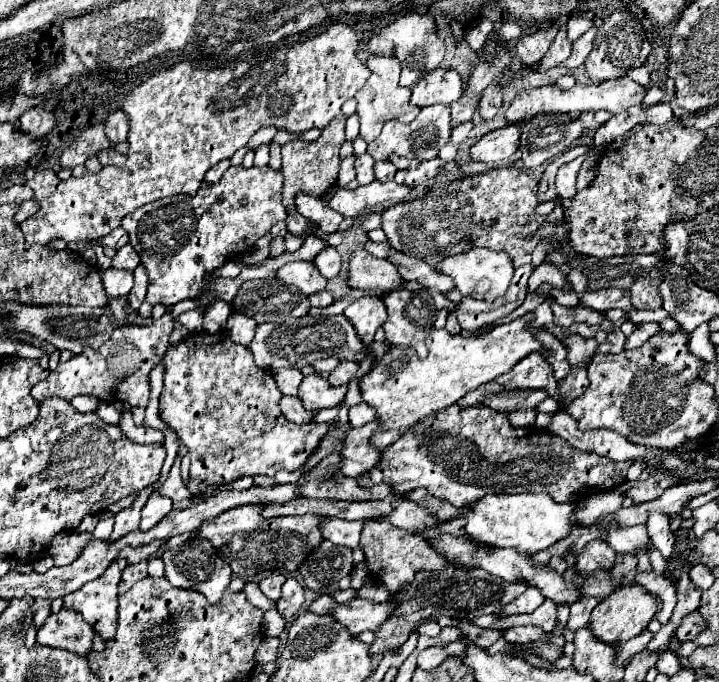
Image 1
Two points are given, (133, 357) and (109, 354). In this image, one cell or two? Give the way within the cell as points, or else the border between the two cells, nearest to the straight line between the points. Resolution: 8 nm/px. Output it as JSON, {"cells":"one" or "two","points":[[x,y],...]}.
{"cells":"one","points":[[121,351]]}

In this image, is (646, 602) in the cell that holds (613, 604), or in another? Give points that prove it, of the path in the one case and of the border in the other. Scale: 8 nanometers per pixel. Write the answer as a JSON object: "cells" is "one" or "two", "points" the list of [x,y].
{"cells":"one","points":[[630,602]]}

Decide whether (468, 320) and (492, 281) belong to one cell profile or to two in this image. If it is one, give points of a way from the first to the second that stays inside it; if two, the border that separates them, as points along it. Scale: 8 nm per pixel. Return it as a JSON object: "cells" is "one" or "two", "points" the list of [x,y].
{"cells":"two","points":[[463,297],[472,298],[475,300],[482,300],[488,303],[493,303],[496,299],[502,298],[509,291],[512,279],[514,278],[515,268]]}

